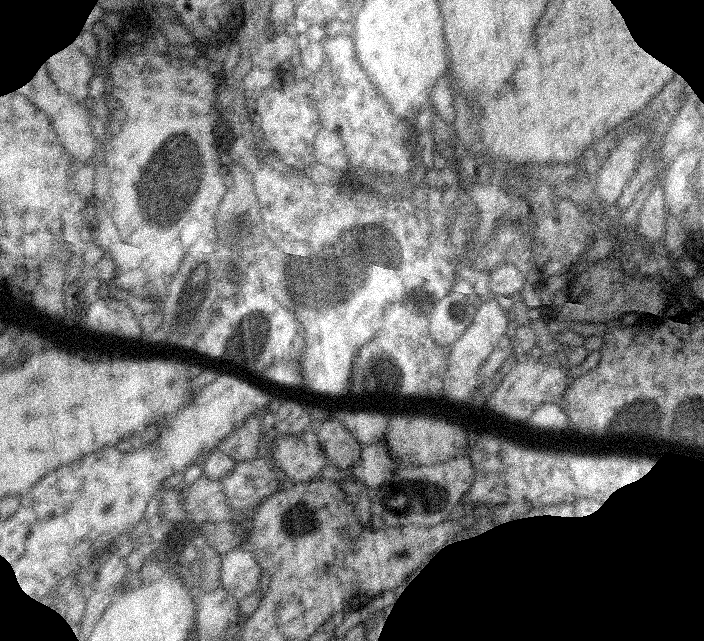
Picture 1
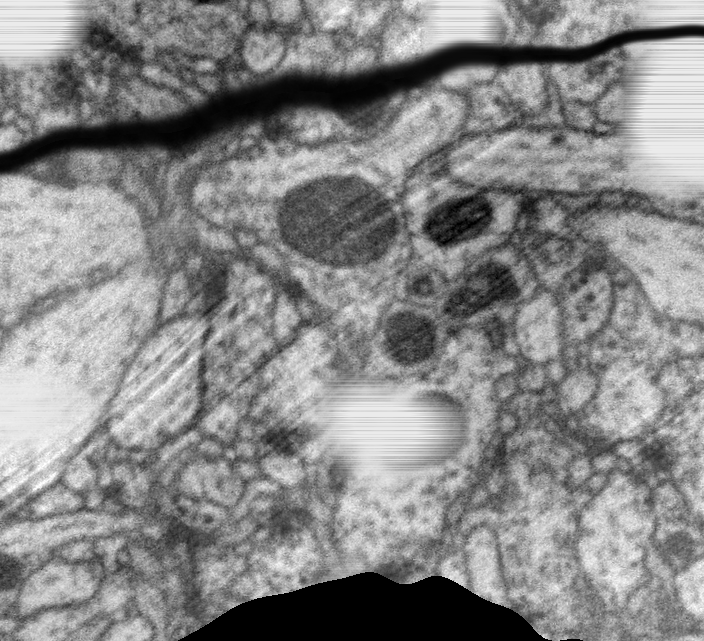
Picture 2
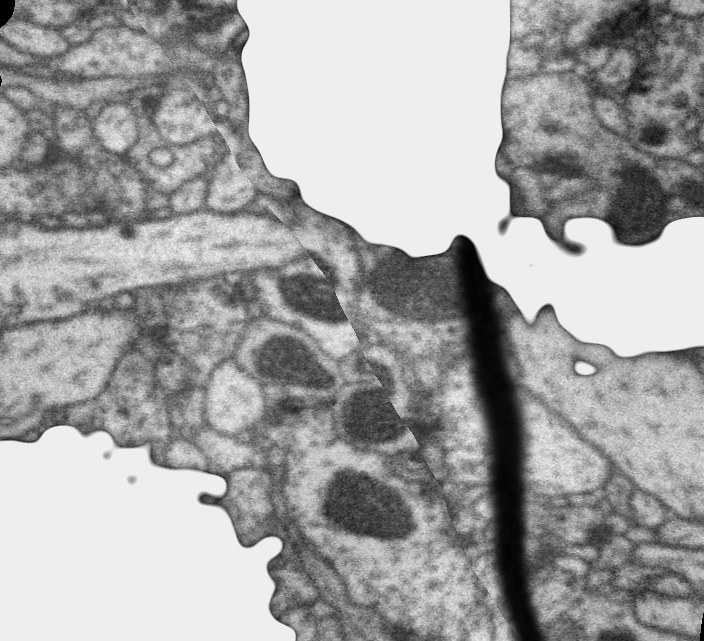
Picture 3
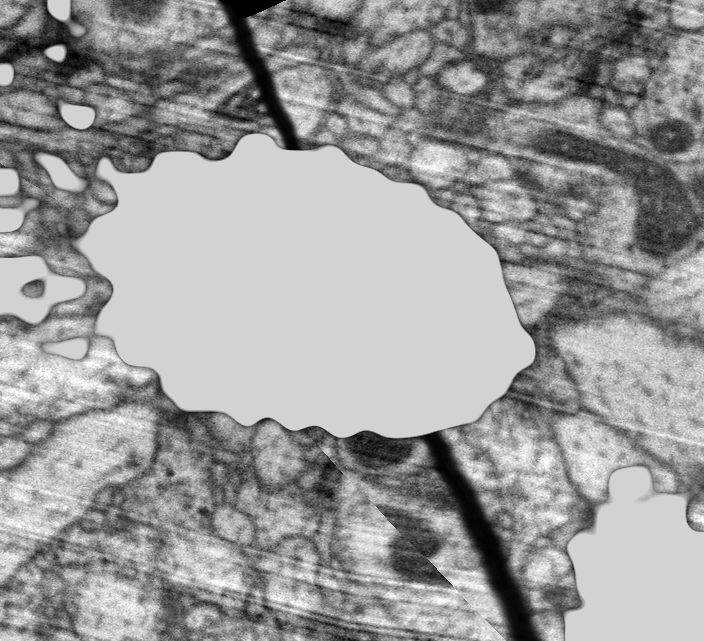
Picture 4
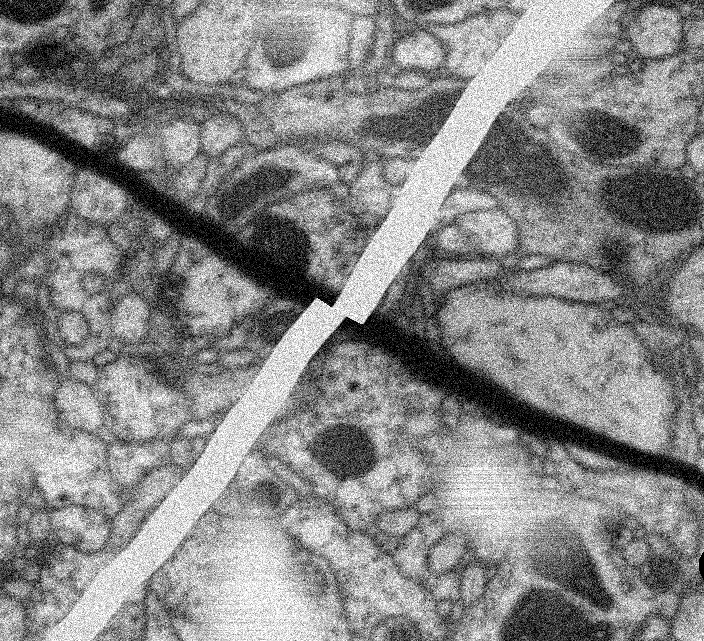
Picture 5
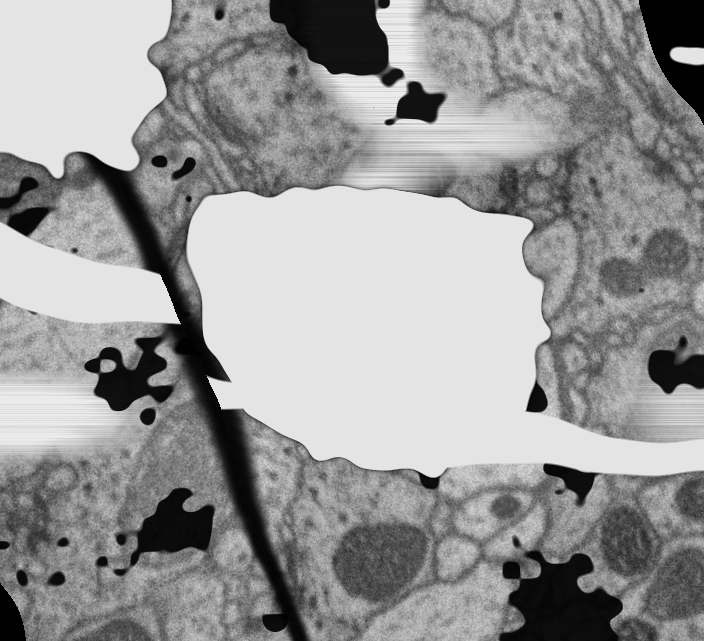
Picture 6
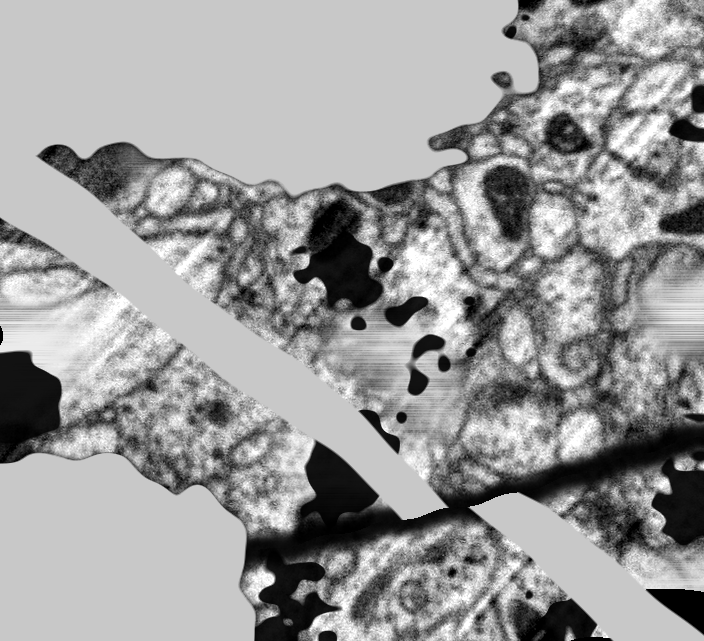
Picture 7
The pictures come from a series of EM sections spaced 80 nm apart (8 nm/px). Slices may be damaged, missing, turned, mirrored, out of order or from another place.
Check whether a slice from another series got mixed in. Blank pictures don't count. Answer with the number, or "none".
6

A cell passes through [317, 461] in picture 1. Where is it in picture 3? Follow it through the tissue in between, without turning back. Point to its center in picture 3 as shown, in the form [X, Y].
[234, 180]

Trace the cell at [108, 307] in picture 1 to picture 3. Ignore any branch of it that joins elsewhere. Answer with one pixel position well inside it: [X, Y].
[235, 405]

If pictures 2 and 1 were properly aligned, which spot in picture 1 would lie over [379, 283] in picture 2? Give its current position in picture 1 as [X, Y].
[294, 245]

